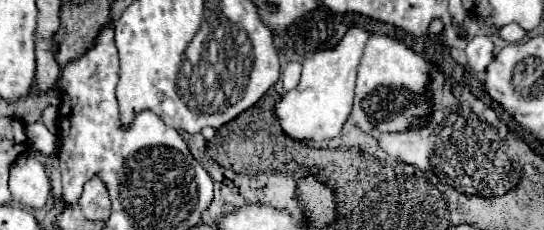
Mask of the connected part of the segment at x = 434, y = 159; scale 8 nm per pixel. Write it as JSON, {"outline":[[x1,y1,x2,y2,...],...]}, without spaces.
{"outline":[[434,67,432,77,434,79,428,85,428,95,432,95,432,101,434,101,432,123,424,129,410,129,404,133,382,133,382,135,376,133,380,147,388,155,404,163,416,165,422,171,432,171,434,175,446,179,448,185,456,187,460,193,466,193,466,195,494,197,514,189,520,183,522,165,518,161,510,161,506,141,496,135,498,131,494,127,480,121,466,105,460,105,456,101,444,73,438,67]]}

